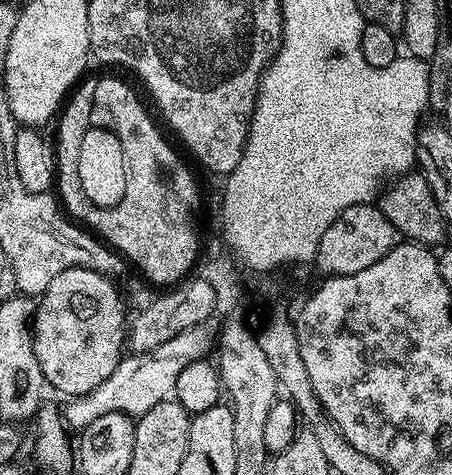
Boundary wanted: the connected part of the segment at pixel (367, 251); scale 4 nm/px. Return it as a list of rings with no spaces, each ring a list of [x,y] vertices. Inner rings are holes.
[[[373,203],[351,205],[351,209],[343,209],[343,213],[331,225],[331,229],[327,229],[327,233],[323,233],[323,241],[319,241],[315,267],[318,267],[322,271],[320,274],[325,277],[359,273],[359,269],[367,269],[367,265],[375,265],[375,261],[383,258],[391,248],[397,246],[398,242],[398,233],[388,217],[382,213],[380,206]]]

